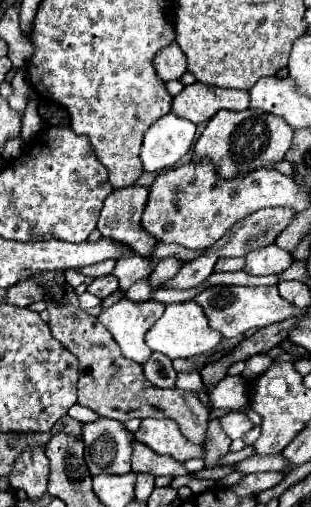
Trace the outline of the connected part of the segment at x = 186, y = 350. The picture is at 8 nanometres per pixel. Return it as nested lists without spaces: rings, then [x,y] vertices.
[[[194,300],[166,306],[162,318],[150,328],[150,332],[146,336],[146,344],[154,352],[160,352],[160,354],[168,356],[170,360],[192,358],[192,356],[212,352],[220,344],[220,340],[222,340],[222,336],[218,332],[212,332],[212,328],[208,328],[208,322],[204,320],[204,312],[200,312],[200,306]]]

